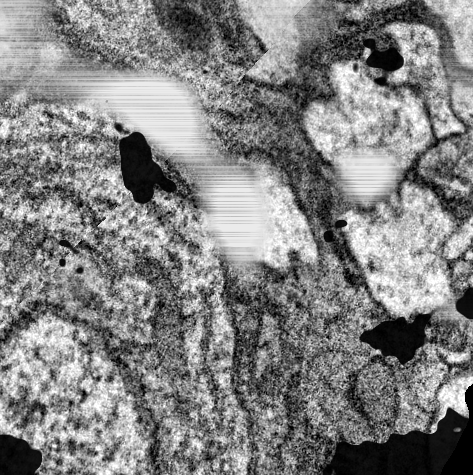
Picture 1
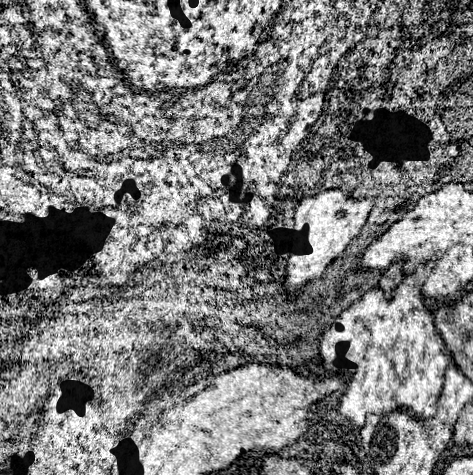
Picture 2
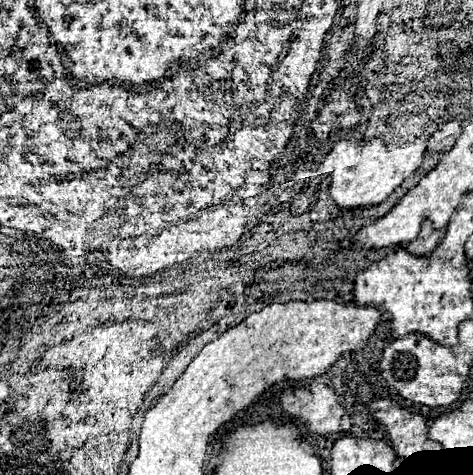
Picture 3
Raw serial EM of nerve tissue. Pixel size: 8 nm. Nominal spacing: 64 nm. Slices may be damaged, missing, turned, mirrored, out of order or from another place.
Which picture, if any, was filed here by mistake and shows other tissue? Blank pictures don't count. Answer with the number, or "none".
none

